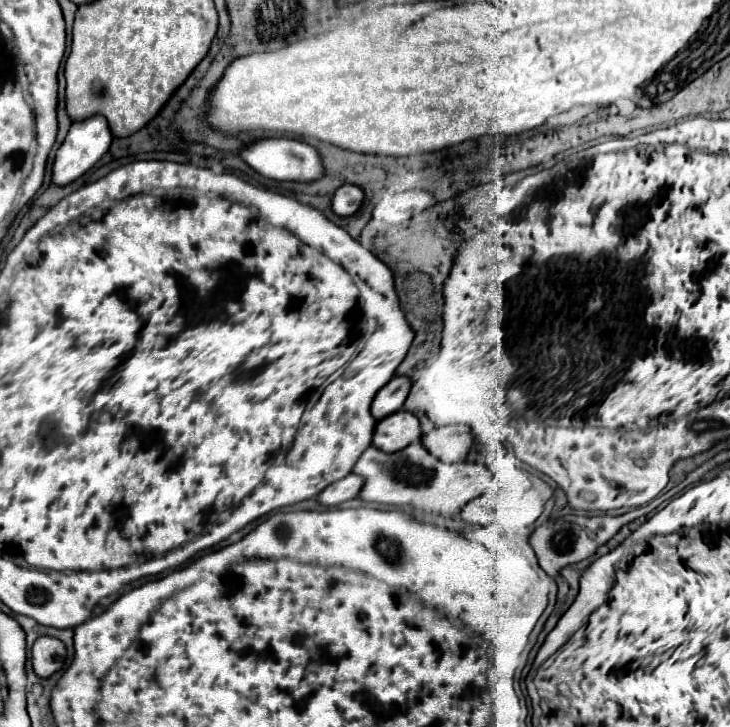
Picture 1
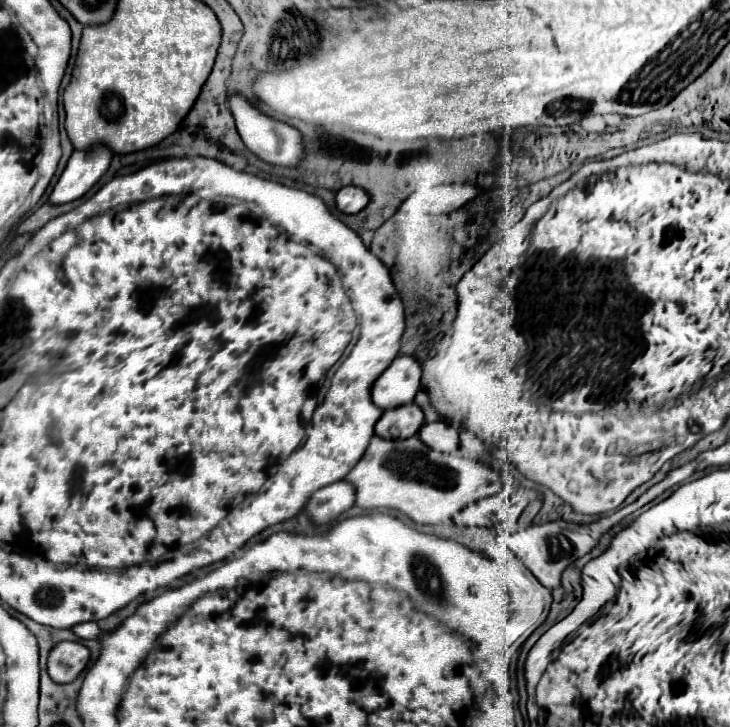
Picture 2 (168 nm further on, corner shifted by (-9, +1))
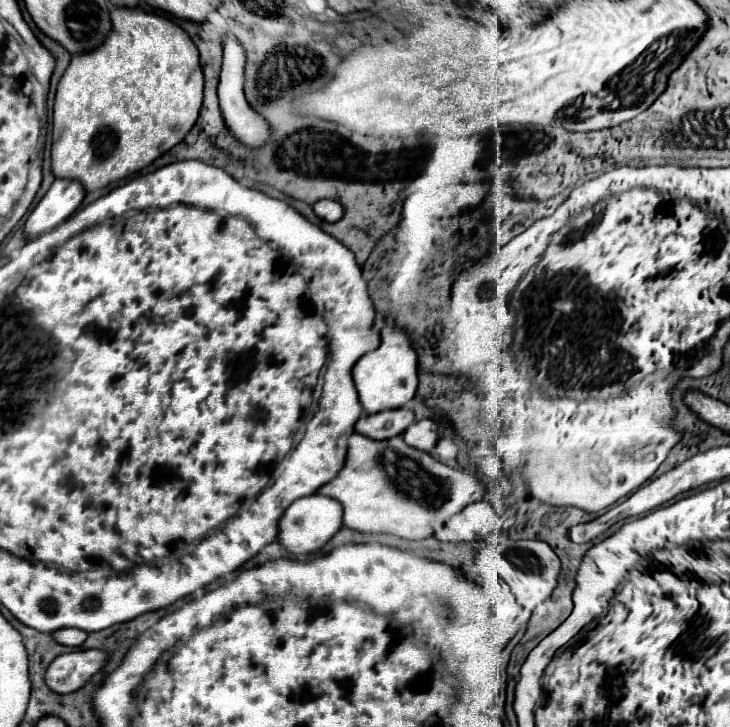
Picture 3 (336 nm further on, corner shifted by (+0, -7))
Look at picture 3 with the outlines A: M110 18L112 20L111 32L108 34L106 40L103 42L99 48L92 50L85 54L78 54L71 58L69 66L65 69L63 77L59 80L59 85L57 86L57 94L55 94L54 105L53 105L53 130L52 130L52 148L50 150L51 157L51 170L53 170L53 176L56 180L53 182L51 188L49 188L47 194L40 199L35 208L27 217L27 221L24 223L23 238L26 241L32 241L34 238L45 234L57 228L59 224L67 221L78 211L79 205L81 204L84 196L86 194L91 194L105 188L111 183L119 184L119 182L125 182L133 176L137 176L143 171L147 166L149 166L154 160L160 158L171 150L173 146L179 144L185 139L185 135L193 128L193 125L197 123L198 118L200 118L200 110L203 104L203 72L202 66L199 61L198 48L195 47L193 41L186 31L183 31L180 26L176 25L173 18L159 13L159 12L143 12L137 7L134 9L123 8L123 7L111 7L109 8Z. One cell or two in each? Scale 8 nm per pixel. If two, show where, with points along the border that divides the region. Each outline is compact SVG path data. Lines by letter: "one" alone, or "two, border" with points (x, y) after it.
A: two, border (56, 179), (64, 178), (78, 181), (85, 194)

